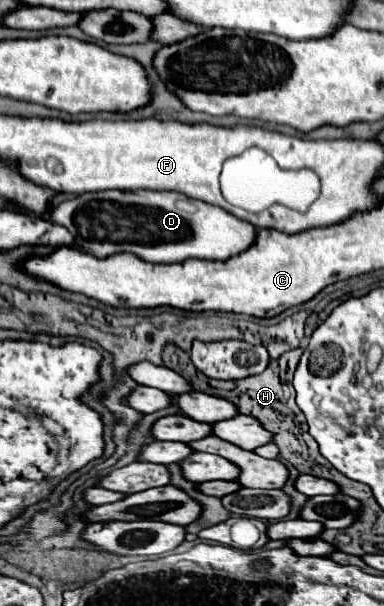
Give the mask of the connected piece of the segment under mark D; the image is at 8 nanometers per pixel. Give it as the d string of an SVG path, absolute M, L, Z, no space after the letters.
M174 191L82 193L40 213L40 217L66 227L76 247L98 259L128 251L154 263L178 263L186 259L226 261L248 249L256 237L256 229L248 221L236 219L216 205Z

